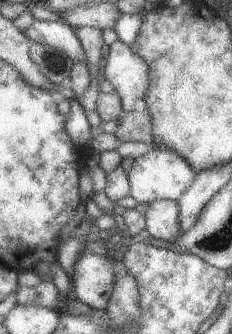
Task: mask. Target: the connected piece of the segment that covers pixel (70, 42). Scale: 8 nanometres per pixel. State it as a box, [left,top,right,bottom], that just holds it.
[23,19,88,66]

